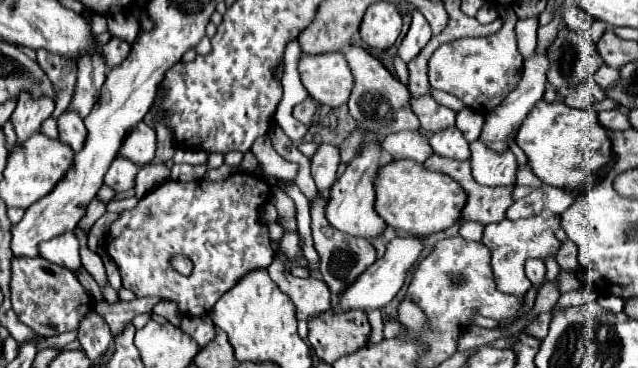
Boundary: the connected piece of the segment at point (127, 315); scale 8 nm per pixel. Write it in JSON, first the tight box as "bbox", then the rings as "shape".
{"bbox":[94,297,160,337],"shape":[[[146,297],[146,299],[134,299],[134,301],[130,301],[130,303],[116,303],[116,305],[110,305],[110,303],[106,303],[106,301],[102,301],[102,303],[96,303],[94,305],[94,309],[96,309],[96,313],[106,321],[106,325],[110,327],[110,331],[112,331],[112,335],[116,337],[116,335],[120,335],[124,329],[126,329],[126,325],[138,315],[138,313],[144,313],[144,311],[152,311],[152,305],[154,303],[158,303],[160,299],[156,299],[156,297]]]}

